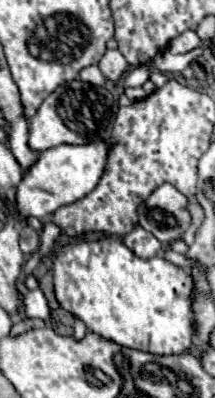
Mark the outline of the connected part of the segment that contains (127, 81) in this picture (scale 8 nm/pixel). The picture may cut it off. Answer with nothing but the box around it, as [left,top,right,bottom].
[124,65,150,87]

